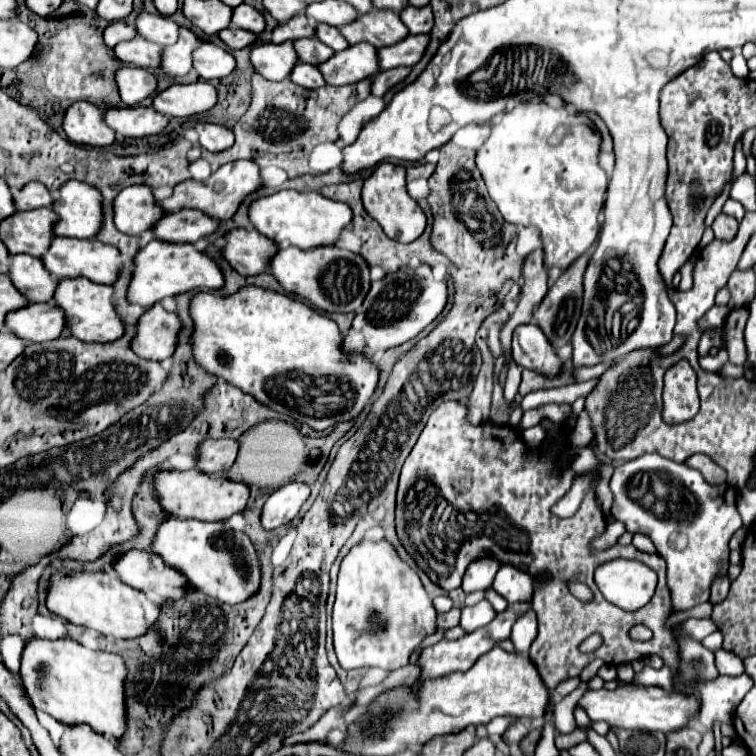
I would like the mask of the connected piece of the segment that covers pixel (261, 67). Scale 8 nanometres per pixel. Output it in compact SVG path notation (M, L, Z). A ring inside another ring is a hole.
M285 41L281 45L267 43L267 45L253 45L251 49L251 63L257 73L261 73L269 81L281 81L289 77L289 71L299 63L297 51L293 43Z

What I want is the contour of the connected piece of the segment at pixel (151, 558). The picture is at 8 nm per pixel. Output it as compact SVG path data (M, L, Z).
M129 551L115 561L115 571L123 583L145 593L157 593L165 599L181 599L187 589L185 577L169 567L161 555L145 551Z

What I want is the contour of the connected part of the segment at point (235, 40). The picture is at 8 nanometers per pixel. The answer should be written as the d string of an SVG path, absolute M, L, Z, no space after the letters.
M229 27L229 29L223 29L219 33L221 41L229 47L229 49L243 49L247 45L253 45L257 41L257 35L251 33L251 31L245 31L245 29L237 29L237 27Z

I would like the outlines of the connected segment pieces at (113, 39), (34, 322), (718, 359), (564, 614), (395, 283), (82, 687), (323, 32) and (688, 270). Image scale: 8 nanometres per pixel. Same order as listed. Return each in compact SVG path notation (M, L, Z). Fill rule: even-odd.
M115 21L115 23L111 23L107 29L105 29L105 33L103 33L103 39L105 39L105 43L113 49L117 43L121 43L121 41L129 41L129 39L135 39L137 37L137 29L133 27L133 25L129 25L129 23L125 23L125 21Z
M29 303L29 307L7 315L5 329L29 343L43 343L65 335L67 323L65 313L55 303Z
M721 349L715 357L707 355L707 357L699 357L699 365L705 369L705 371L717 371L723 363L727 363L727 351Z
M445 401L443 407L431 413L419 441L403 463L397 489L395 531L417 567L445 591L461 587L467 567L483 557L493 557L501 565L517 565L531 575L537 617L553 619L553 631L543 631L543 645L531 645L531 661L545 685L561 683L567 677L579 677L581 669L593 661L593 655L607 665L633 663L641 659L641 655L659 655L665 665L675 669L679 665L677 643L671 629L665 627L671 615L665 561L659 555L641 553L633 545L593 553L589 543L595 535L603 533L607 525L597 507L593 489L587 491L573 517L559 519L549 511L579 475L581 473L573 469L565 471L557 457L531 451L513 427L497 423L471 425L467 421L467 405ZM617 557L637 559L659 575L653 599L635 613L613 607L597 593L597 585L593 583L595 569ZM565 581L585 583L593 591L593 599L579 601L569 593ZM561 619L567 619L567 625L557 625ZM639 623L653 631L653 637L645 643L629 637L631 627ZM593 633L603 637L603 645L593 653L581 653L579 643Z
M425 263L417 267L401 267L399 271L389 273L379 281L373 281L361 309L353 319L349 333L345 335L343 349L359 351L373 357L379 349L403 345L405 341L417 337L429 323L433 323L441 315L447 305L447 297L447 281L435 281L431 267Z
M33 639L23 655L21 655L21 679L25 691L35 705L35 709L49 713L63 725L89 725L99 735L119 743L127 729L127 715L125 715L125 679L127 679L127 665L121 655L105 653L105 651L91 651L77 641L43 641Z
M317 25L317 39L321 39L333 51L343 51L345 47L349 47L347 39L339 33L339 29L329 27L329 25Z
M686 262L684 266L684 276L681 279L680 287L675 287L675 291L687 291L693 285L694 262Z

